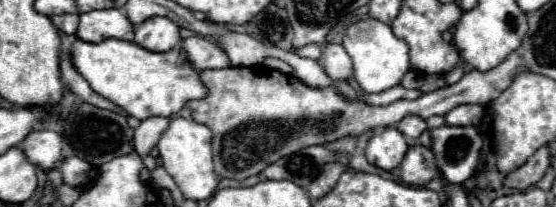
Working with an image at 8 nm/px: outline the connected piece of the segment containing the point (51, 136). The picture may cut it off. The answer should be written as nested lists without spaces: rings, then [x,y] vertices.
[[[42,129],[42,131],[32,131],[24,141],[22,141],[22,151],[26,151],[26,157],[42,167],[42,169],[54,169],[64,161],[64,147],[66,141],[60,133],[52,129]]]

